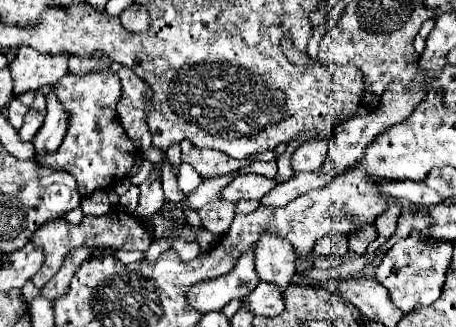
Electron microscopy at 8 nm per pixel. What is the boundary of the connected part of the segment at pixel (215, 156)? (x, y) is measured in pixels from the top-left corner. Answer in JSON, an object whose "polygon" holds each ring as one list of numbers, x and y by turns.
{"polygon":[[181,141,181,151,183,151,183,161,189,163,201,177,217,177,217,175,227,175,235,169,247,167,251,165,255,159,257,161,273,161,275,153,273,151,265,151,259,153,255,157,247,157,247,159,231,159,221,151,213,151,213,149,199,149,189,141]]}

